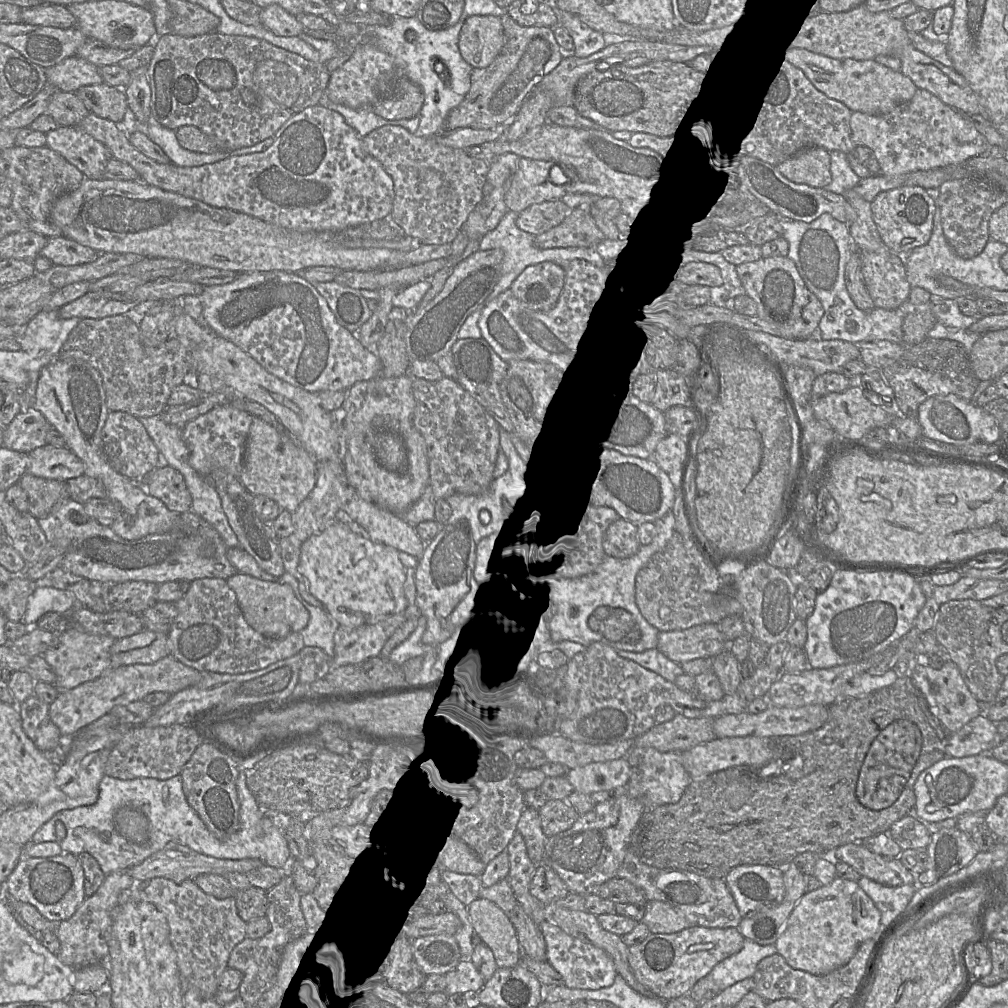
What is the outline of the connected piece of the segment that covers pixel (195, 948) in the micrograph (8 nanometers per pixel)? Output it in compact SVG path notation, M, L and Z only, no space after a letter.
M155 877L143 890L132 891L132 898L148 901L164 914L182 979L197 987L204 998L214 998L231 951L247 937L247 922L238 914L235 897L218 899L205 893L194 881L176 883Z

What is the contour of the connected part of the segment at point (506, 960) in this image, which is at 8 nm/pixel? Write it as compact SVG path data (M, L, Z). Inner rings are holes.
M481 897L466 909L475 933L491 949L497 967L513 967L520 963L520 945L509 917L494 902Z

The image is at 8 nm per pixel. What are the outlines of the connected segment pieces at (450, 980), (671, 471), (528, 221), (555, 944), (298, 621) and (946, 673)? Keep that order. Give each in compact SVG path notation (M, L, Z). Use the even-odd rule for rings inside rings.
M460 961L446 977L444 993L473 996L483 987L485 980L471 961Z
M667 434L658 444L653 453L653 460L671 478L677 479L686 458L685 438Z
M562 199L532 204L519 213L516 224L536 236L562 223L571 210Z
M547 919L540 923L539 929L546 944L546 961L561 975L563 985L569 988L597 990L614 983L618 973L611 957L604 950L567 934Z
M239 572L231 575L226 581L235 592L248 625L263 636L284 638L290 633L301 632L307 626L310 613L295 596L290 585L260 580Z
M948 660L940 669L918 664L910 676L913 684L923 693L934 714L950 733L960 730L968 722L982 714L982 704L973 696L965 684L960 669Z

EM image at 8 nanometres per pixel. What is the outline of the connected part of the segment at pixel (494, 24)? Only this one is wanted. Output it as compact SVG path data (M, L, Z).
M493 15L468 17L458 42L462 58L473 68L489 66L500 55L505 44L501 18Z

